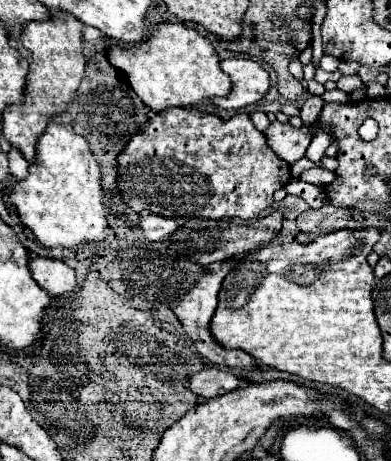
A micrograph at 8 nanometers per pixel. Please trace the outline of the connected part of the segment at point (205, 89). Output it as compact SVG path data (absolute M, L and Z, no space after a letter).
M159 25L147 43L135 49L113 47L107 53L113 67L123 71L129 85L139 99L153 111L165 111L169 107L191 107L209 101L209 97L223 97L231 89L229 75L219 67L219 55L211 41L185 25Z

